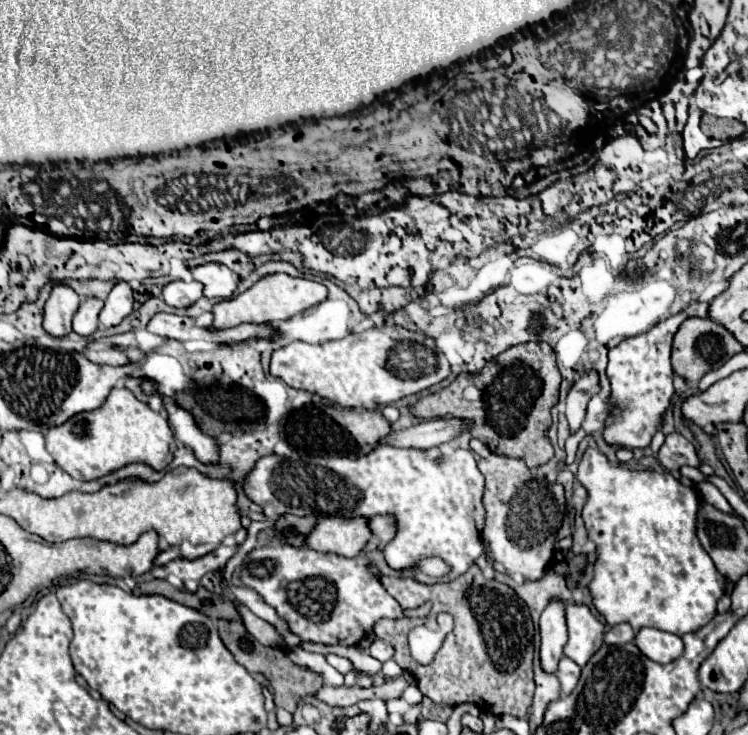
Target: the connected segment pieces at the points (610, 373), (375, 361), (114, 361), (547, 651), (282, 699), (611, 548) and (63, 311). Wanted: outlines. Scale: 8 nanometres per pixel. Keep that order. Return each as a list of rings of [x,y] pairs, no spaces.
[[[688,304],[678,314],[658,322],[652,330],[622,340],[618,346],[610,348],[608,352],[608,366],[606,376],[610,380],[610,402],[612,402],[612,416],[604,422],[606,428],[602,432],[604,442],[610,446],[622,448],[646,448],[650,446],[652,436],[660,430],[664,414],[670,406],[670,398],[674,396],[672,388],[672,364],[670,364],[670,350],[672,338],[678,326],[692,316],[706,316],[704,304]]]
[[[384,326],[384,328],[370,328],[360,334],[348,334],[342,340],[332,340],[324,344],[292,342],[272,354],[270,374],[284,380],[288,386],[296,390],[318,394],[342,408],[374,410],[376,406],[386,406],[388,402],[396,402],[404,396],[416,394],[432,384],[438,384],[450,374],[450,364],[444,358],[444,354],[438,352],[434,340],[422,338],[410,342],[410,332],[404,330],[402,326]]]
[[[86,348],[84,356],[88,356],[88,360],[92,360],[96,364],[108,364],[108,366],[130,364],[128,356],[118,348],[106,348],[106,350],[90,350],[90,348]]]
[[[552,600],[540,616],[540,666],[544,672],[556,672],[566,640],[568,632],[564,604]]]
[[[224,620],[218,622],[218,630],[220,630],[220,638],[222,638],[224,646],[232,652],[236,662],[242,664],[250,674],[252,674],[252,670],[258,670],[258,672],[262,672],[268,678],[270,686],[274,688],[274,702],[276,702],[276,706],[280,706],[280,708],[284,708],[288,712],[294,712],[300,698],[304,698],[308,694],[316,694],[320,690],[322,678],[316,672],[310,672],[306,668],[300,668],[300,666],[292,664],[284,650],[280,650],[280,648],[266,648],[254,636],[252,636],[252,642],[250,642],[246,638],[244,626],[240,626],[240,624],[236,626],[234,622],[228,622],[228,624],[230,624],[230,628],[224,630]]]
[[[588,448],[576,480],[586,488],[588,498],[582,508],[582,520],[590,542],[596,544],[594,578],[588,584],[592,604],[614,626],[620,622],[632,624],[634,632],[644,626],[684,636],[696,632],[716,616],[716,602],[726,592],[726,578],[716,570],[708,552],[700,546],[696,536],[696,516],[702,502],[700,492],[680,484],[670,472],[628,470],[626,466],[612,466],[608,458],[596,448]]]
[[[56,284],[46,306],[44,306],[44,330],[56,338],[62,338],[72,332],[72,318],[78,312],[80,296],[64,286]]]

